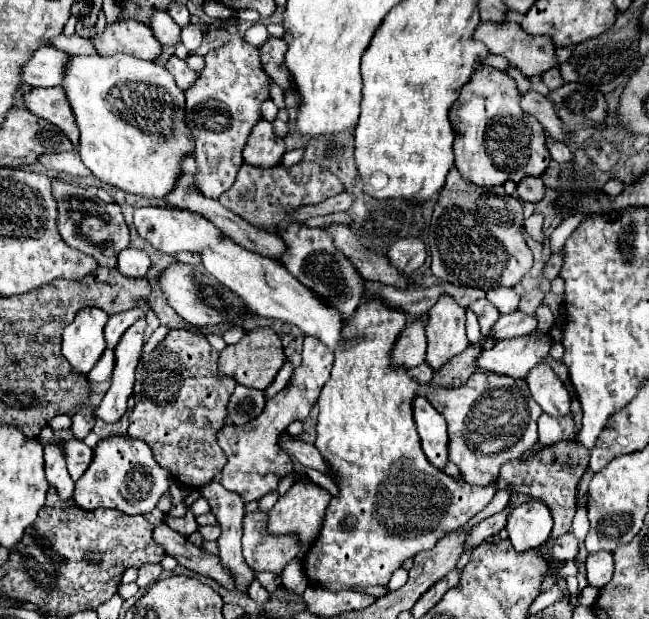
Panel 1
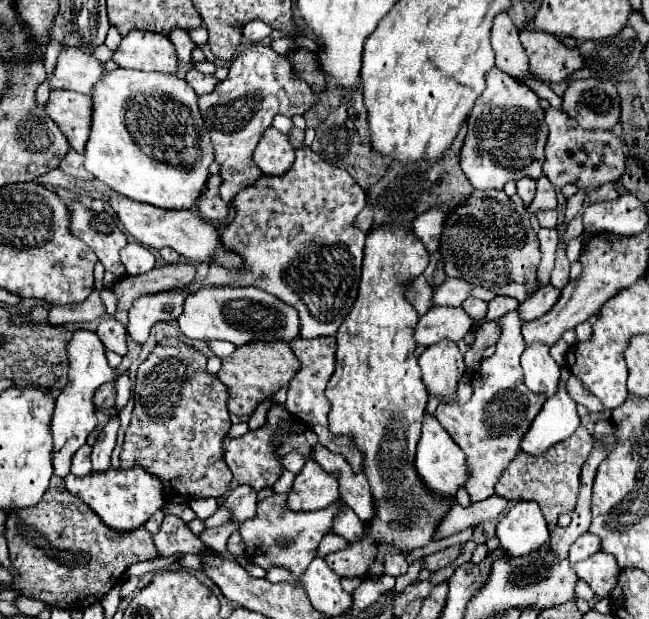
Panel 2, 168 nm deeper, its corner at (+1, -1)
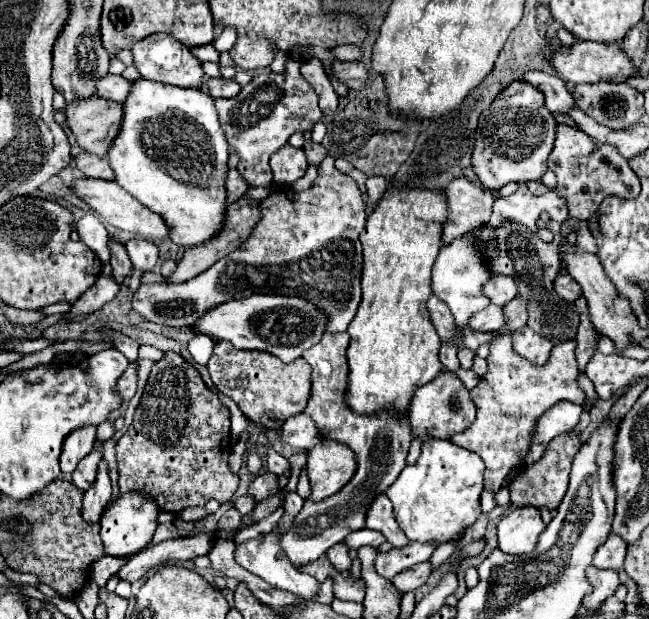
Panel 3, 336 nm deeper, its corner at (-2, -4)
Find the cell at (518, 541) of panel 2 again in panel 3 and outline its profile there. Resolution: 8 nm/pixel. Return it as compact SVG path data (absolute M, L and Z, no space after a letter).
M516 506L498 522L498 548L506 554L530 554L546 524L534 506Z

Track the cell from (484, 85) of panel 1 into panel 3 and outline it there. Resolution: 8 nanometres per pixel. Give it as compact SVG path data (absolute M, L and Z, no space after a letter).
M524 80L512 82L504 88L494 102L480 114L476 126L476 146L472 152L472 168L478 182L488 190L500 190L508 182L530 182L544 176L546 160L554 148L556 120L544 108L544 98L536 88Z

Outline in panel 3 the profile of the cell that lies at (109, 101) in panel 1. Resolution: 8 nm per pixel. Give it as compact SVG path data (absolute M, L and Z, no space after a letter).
M134 80L132 86L130 86L130 94L128 98L122 102L122 124L120 124L120 130L118 130L118 136L112 140L110 148L108 148L108 154L106 154L106 160L114 172L114 180L126 188L136 200L140 200L144 206L148 206L152 212L158 212L160 216L164 216L164 220L168 220L168 224L172 224L172 242L178 244L178 246L196 246L196 244L202 244L202 242L208 242L208 238L212 238L220 228L222 228L222 222L224 222L224 210L226 210L226 188L224 188L224 180L226 180L226 172L228 172L228 142L224 138L224 132L220 128L220 122L218 122L218 114L216 114L216 108L214 108L214 100L204 92L204 90L198 90L198 88L180 88L180 86L170 86L170 84L162 84L162 82L152 82L152 80Z

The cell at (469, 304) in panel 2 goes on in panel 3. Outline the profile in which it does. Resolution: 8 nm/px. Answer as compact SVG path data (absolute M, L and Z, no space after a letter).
M484 226L484 228L476 228L464 236L460 236L458 240L454 240L452 244L444 246L436 258L436 264L432 268L432 292L448 304L452 316L456 322L468 322L468 316L472 316L472 312L484 310L490 302L486 296L482 296L482 284L490 278L488 268L482 264L480 260L480 240L490 240L492 228Z

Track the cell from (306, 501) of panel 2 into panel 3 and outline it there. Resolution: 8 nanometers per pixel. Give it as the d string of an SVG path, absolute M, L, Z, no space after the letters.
M320 440L308 452L306 470L312 486L308 500L320 502L340 492L350 482L356 470L356 462L352 450L344 448L344 444L336 444L334 440Z

